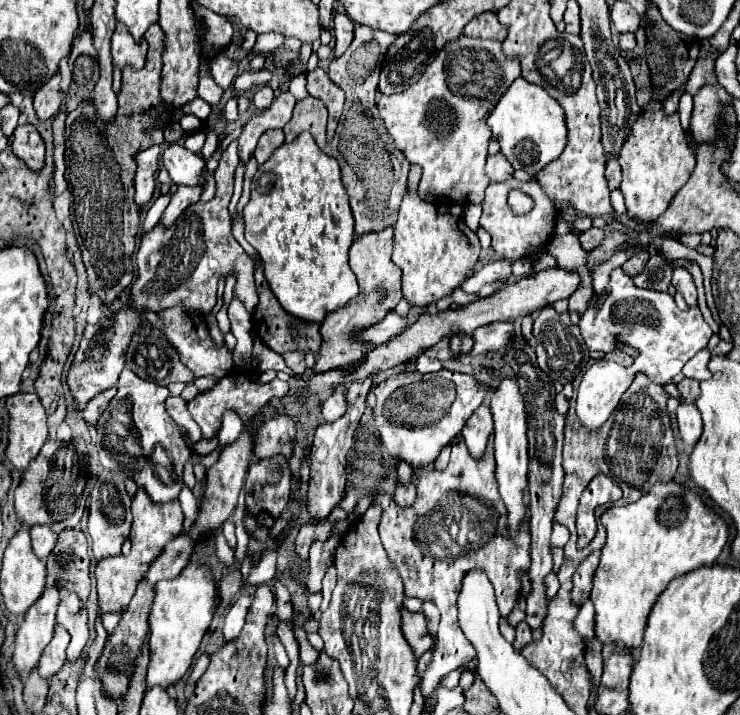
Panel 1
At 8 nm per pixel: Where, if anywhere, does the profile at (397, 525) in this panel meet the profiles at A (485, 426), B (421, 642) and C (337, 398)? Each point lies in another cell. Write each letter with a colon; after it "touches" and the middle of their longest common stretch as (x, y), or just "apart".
A: touches (470, 453)
B: touches (435, 641)
C: apart

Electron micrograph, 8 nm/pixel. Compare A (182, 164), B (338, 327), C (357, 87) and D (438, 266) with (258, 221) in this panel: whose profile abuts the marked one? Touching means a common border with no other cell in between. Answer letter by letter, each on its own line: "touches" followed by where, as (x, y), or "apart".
A: apart
B: touches (356, 280)
C: touches (339, 171)
D: apart

